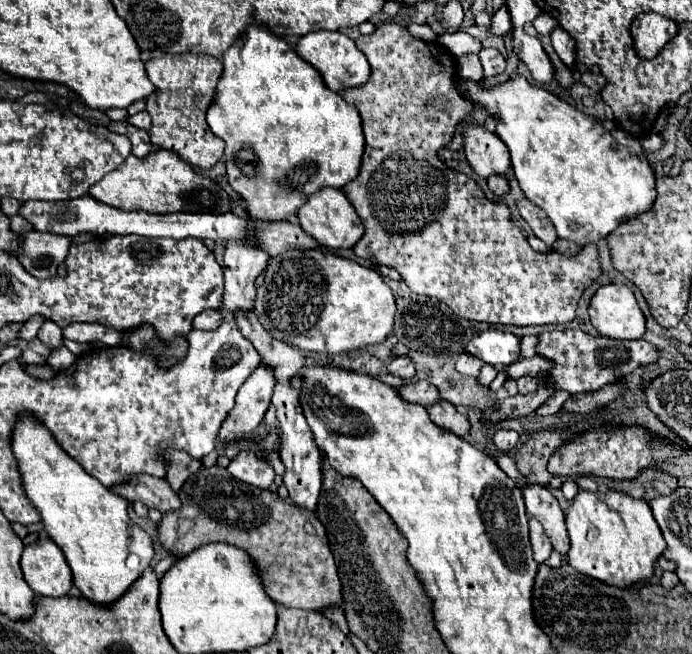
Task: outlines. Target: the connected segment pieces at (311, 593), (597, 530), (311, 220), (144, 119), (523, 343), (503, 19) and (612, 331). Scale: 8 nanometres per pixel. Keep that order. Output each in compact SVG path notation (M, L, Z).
M220 466L200 468L196 474L192 474L184 482L178 496L182 500L182 508L164 514L158 526L160 542L168 552L182 558L192 550L196 550L198 546L204 546L210 542L234 544L246 550L254 558L256 566L260 568L260 576L264 580L266 592L274 602L288 608L306 608L316 612L342 606L342 586L338 578L338 568L330 552L326 530L322 522L318 522L312 510L302 510L300 506L294 506L292 502L282 500L276 490L270 490L270 488L262 490L262 488L254 488L250 484L238 482L226 468L220 468Z
M582 490L574 498L570 510L566 510L566 526L570 534L568 564L608 586L628 588L634 582L652 578L656 560L666 548L648 502L622 492L600 494Z
M322 188L318 190L308 202L298 210L298 220L300 226L306 234L318 240L320 246L342 250L342 248L352 248L364 234L364 224L358 218L354 206L346 198L346 194L338 188Z
M146 110L134 114L134 116L128 116L128 122L136 128L144 128L144 130L150 130L150 114Z
M534 335L524 336L520 338L521 356L524 358L531 358L536 355L536 344L538 344L538 337Z
M502 6L502 8L494 14L492 22L494 22L494 30L490 30L490 34L494 34L494 36L504 36L504 34L508 34L508 32L512 30L510 16L506 14L506 6Z
M626 284L600 286L590 300L588 314L592 326L608 338L638 340L646 330L646 318Z

